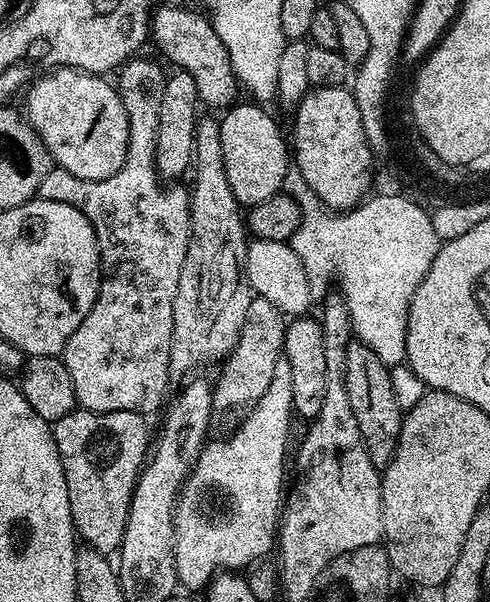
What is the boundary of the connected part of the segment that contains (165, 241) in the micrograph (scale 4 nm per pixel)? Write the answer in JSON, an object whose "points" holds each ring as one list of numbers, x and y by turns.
{"points":[[140,58,129,59,114,79,128,118,128,152,122,169,118,169,114,177,83,179,74,177,65,167,53,165,50,173,42,177,38,195,77,207,94,225,100,246,100,292,90,313,86,313,86,321,82,321,82,325,74,329,70,341,66,341,62,356,66,369,70,369,70,381,74,381,77,404,85,411,138,411,148,417,151,411,165,406,164,394,170,386,168,370,170,341,174,337,174,297,178,293,178,277,182,277,182,261,186,261,192,201,187,186,165,185,156,171,158,112,162,106,166,71,154,60]]}

